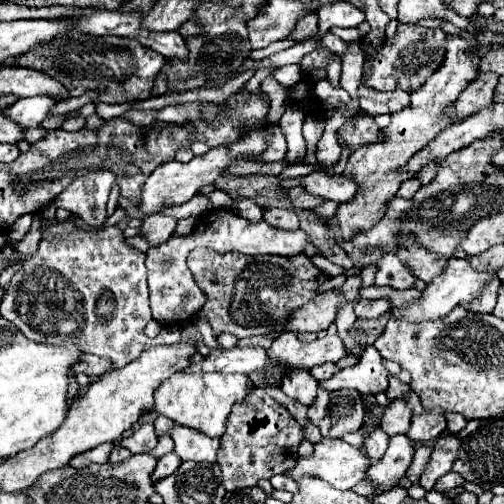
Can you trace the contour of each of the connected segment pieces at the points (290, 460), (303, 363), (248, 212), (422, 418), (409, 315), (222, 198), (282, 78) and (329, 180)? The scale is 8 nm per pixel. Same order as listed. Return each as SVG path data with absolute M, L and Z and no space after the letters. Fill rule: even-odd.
M255 387L241 403L233 405L227 429L221 435L217 463L223 471L225 489L233 491L253 487L261 479L271 479L277 473L285 473L297 463L297 447L303 437L303 427L289 415L289 411L271 399L263 387Z
M283 333L273 341L271 349L267 351L269 369L265 369L263 379L269 385L279 387L285 373L297 369L311 369L323 363L337 363L345 355L347 349L339 335L325 335L313 343L303 343L293 333Z
M243 199L235 204L238 214L252 223L263 219L263 209L252 199Z
M439 407L411 417L411 427L407 431L407 437L415 443L429 443L435 441L443 431L445 431L445 417Z
M449 257L447 259L447 267L441 275L437 275L431 283L427 283L427 289L421 291L421 297L417 301L413 301L407 307L399 307L391 311L391 317L397 319L405 319L405 321L429 321L429 319L437 319L437 317L445 317L455 305L459 305L461 301L473 301L479 291L483 289L483 285L489 281L493 273L485 271L485 273L477 273L473 271L473 267L465 261L465 259L457 259L457 257Z
M214 190L206 195L214 208L231 207L234 204L233 199L228 193L221 190Z
M299 65L277 67L273 77L275 77L283 87L293 87L293 85L299 83L299 79L301 79L301 67L299 67Z
M313 171L307 177L303 177L301 185L313 197L321 197L325 201L337 201L337 203L351 201L359 189L353 181L349 181L349 177L329 177L319 171Z

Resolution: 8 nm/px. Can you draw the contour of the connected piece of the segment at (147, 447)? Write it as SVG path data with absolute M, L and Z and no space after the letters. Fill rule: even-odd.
M143 423L131 437L123 439L121 445L125 449L129 449L133 455L151 451L157 445L157 435L155 435L155 429L153 429L153 423Z

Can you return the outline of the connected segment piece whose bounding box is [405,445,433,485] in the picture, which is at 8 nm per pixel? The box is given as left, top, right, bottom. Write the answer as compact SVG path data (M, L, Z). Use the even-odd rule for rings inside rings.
M421 445L421 447L415 451L413 463L411 463L411 467L407 469L407 473L405 473L405 477L407 477L413 485L417 485L417 477L425 471L425 465L427 465L427 461L429 461L431 449L433 449L431 445ZM411 473L415 473L415 475L411 475Z

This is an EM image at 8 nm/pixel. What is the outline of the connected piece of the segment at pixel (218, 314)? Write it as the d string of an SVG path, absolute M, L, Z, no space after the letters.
M193 249L187 257L187 267L195 283L205 291L207 301L201 309L213 335L231 333L235 337L253 337L279 329L283 321L305 301L315 297L317 287L325 281L307 255L257 255L215 253L211 249Z

